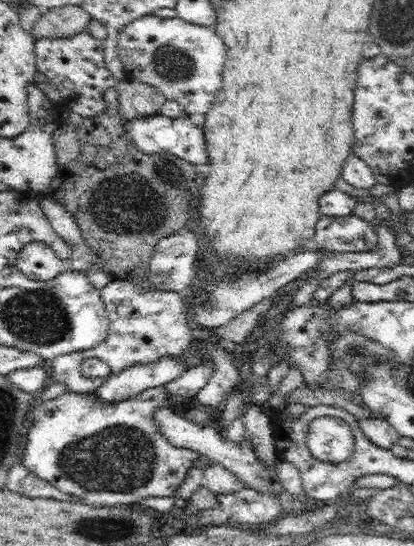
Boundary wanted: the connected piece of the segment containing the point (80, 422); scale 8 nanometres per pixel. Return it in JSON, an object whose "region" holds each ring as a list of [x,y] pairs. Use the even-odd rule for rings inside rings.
{"region":[[[164,386],[146,388],[138,396],[120,402],[103,402],[93,391],[80,394],[78,391],[67,390],[54,399],[38,401],[31,411],[21,462],[30,472],[48,480],[58,490],[94,504],[132,505],[150,496],[174,497],[178,486],[186,480],[186,474],[199,456],[196,451],[168,442],[155,423],[156,409],[168,407],[172,411],[181,412],[187,403],[180,404],[178,408],[175,408],[176,405],[169,402]]]}

